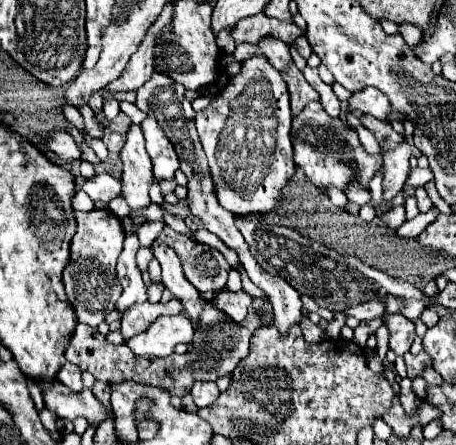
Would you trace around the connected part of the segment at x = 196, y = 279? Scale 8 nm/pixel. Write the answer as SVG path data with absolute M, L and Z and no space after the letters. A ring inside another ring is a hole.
M170 225L162 227L162 233L156 237L156 241L166 243L178 253L186 279L200 293L220 291L226 287L228 273L232 267L218 249L212 249L206 243L192 241L190 237L176 233Z

